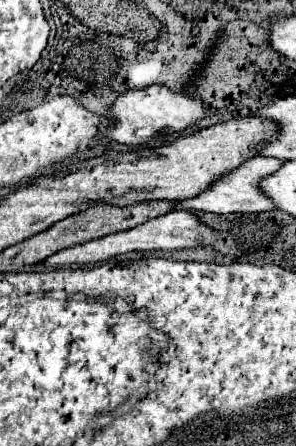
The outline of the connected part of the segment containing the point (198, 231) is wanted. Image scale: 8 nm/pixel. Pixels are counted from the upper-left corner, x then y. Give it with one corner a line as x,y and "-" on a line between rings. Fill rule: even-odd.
173,210
165,216
151,218
141,226
135,226
127,232
115,232
105,238
97,238
79,246
65,248
57,252
55,256
47,258
43,264
49,268
61,268
61,266
71,266
71,264
89,264
89,262
101,262
109,260
111,256
133,252
133,250
179,250
179,248
199,248
199,246
209,246
215,244
221,238
221,232
207,226
205,222
199,222
199,218
193,212
187,210

